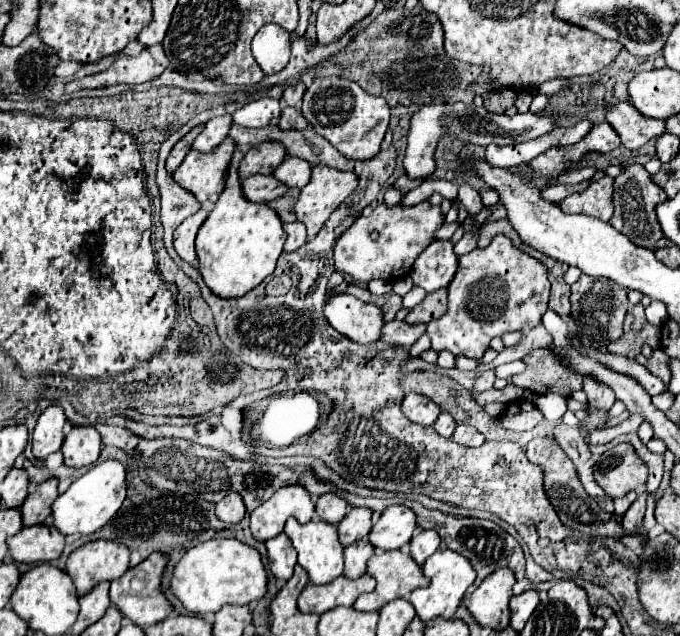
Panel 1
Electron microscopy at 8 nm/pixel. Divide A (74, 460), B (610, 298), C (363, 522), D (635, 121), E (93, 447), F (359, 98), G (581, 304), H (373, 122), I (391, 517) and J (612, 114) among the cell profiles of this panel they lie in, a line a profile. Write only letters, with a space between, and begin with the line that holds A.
A E
B G
C
D J
F H
I

